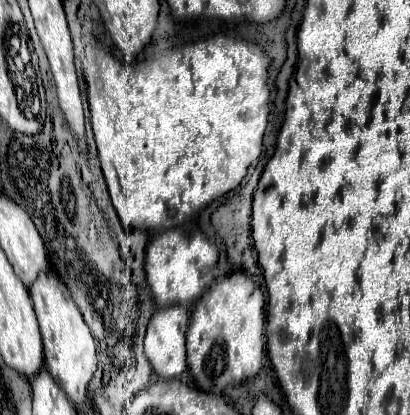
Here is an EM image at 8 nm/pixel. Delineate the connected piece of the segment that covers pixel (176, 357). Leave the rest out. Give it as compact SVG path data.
M171 304L167 308L159 308L153 312L145 334L145 356L159 378L165 380L177 378L187 368L187 358L185 358L187 324L189 324L189 306L185 304Z

